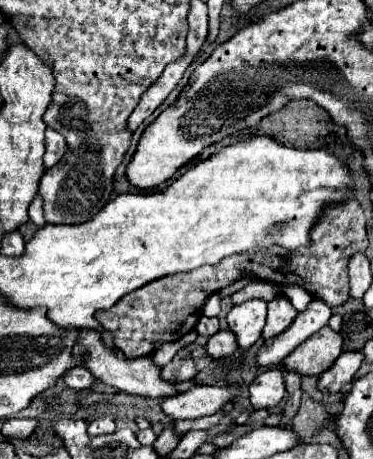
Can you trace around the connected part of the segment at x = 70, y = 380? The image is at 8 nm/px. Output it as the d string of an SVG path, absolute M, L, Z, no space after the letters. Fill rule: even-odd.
M73 367L69 373L63 375L63 381L67 387L73 387L73 389L87 389L93 385L93 375L83 369L83 367Z

